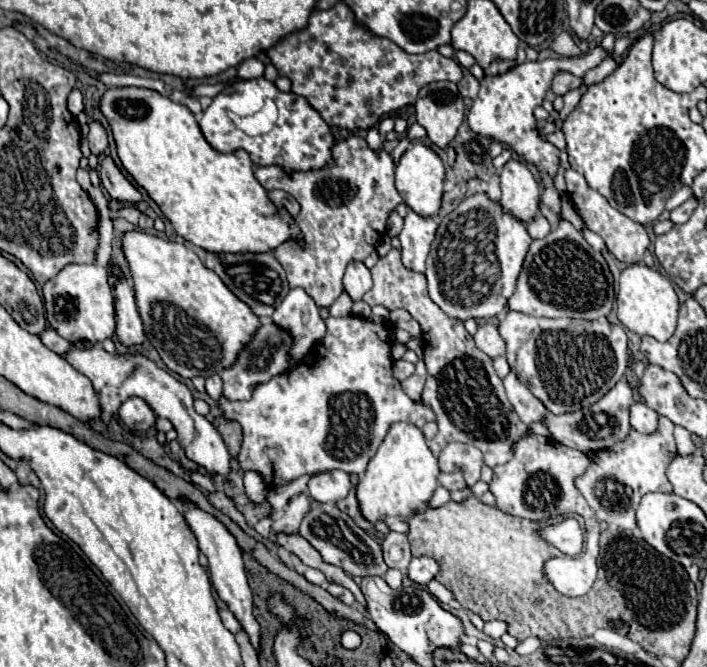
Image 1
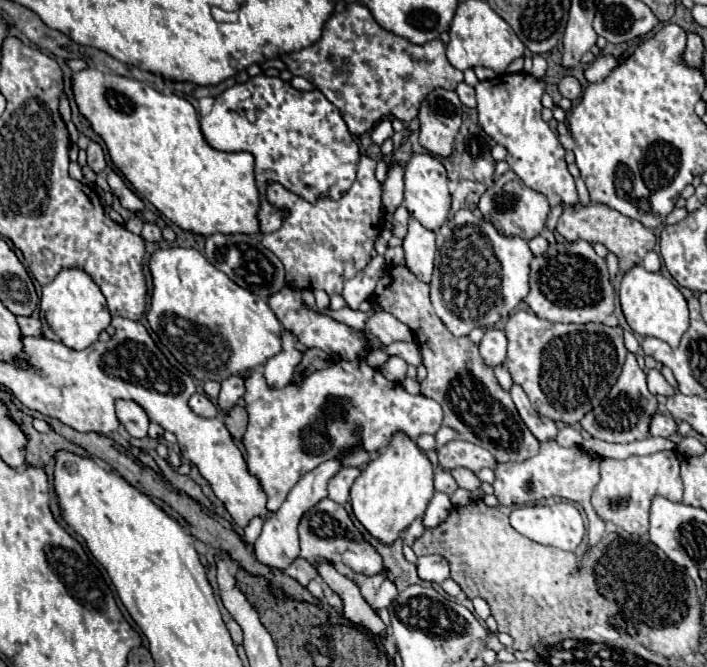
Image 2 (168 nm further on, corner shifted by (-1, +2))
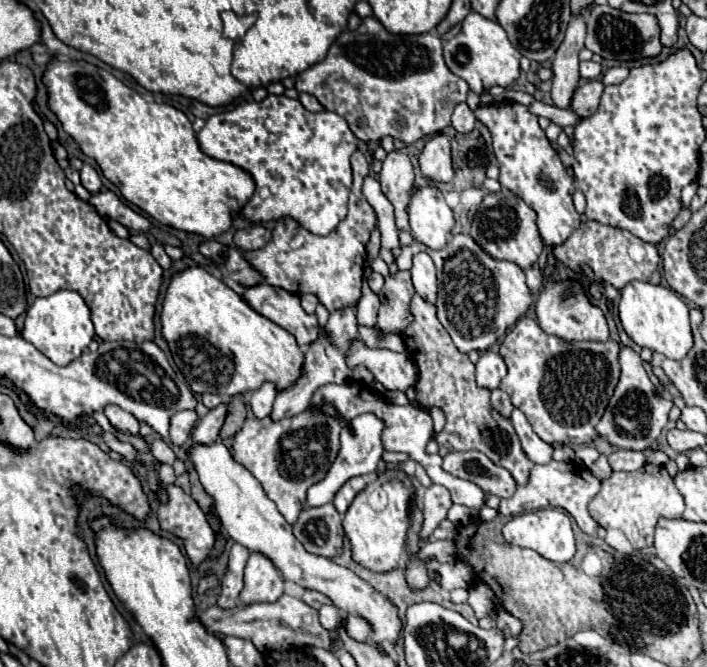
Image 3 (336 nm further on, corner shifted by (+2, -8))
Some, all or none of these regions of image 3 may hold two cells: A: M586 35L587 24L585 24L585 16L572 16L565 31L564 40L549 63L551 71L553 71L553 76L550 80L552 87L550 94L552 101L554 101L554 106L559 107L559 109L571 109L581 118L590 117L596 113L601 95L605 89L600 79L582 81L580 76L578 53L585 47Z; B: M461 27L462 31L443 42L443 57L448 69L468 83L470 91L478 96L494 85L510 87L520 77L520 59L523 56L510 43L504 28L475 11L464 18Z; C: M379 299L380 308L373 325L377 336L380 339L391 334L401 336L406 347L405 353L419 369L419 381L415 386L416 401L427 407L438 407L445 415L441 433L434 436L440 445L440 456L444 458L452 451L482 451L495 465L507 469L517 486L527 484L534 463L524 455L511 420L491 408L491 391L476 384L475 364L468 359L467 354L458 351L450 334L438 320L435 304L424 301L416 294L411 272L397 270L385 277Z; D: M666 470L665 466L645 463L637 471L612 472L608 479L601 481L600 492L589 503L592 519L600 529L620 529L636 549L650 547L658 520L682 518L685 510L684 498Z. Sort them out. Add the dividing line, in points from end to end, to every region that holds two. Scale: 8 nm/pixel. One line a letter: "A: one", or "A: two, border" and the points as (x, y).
A: two, border (582, 82), (576, 87), (571, 96), (571, 108)
B: one
C: two, border (415, 293), (409, 303), (412, 321), (401, 333), (401, 336)
D: one

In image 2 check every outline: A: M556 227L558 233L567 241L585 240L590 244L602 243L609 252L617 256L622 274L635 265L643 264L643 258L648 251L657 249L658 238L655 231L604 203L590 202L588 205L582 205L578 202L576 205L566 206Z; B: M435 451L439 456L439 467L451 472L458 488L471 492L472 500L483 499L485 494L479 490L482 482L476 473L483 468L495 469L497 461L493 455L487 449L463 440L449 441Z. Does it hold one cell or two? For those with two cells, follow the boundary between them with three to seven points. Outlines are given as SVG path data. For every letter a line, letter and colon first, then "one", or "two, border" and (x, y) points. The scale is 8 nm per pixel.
A: one
B: two, border (449, 471), (453, 468), (464, 467), (475, 473)

